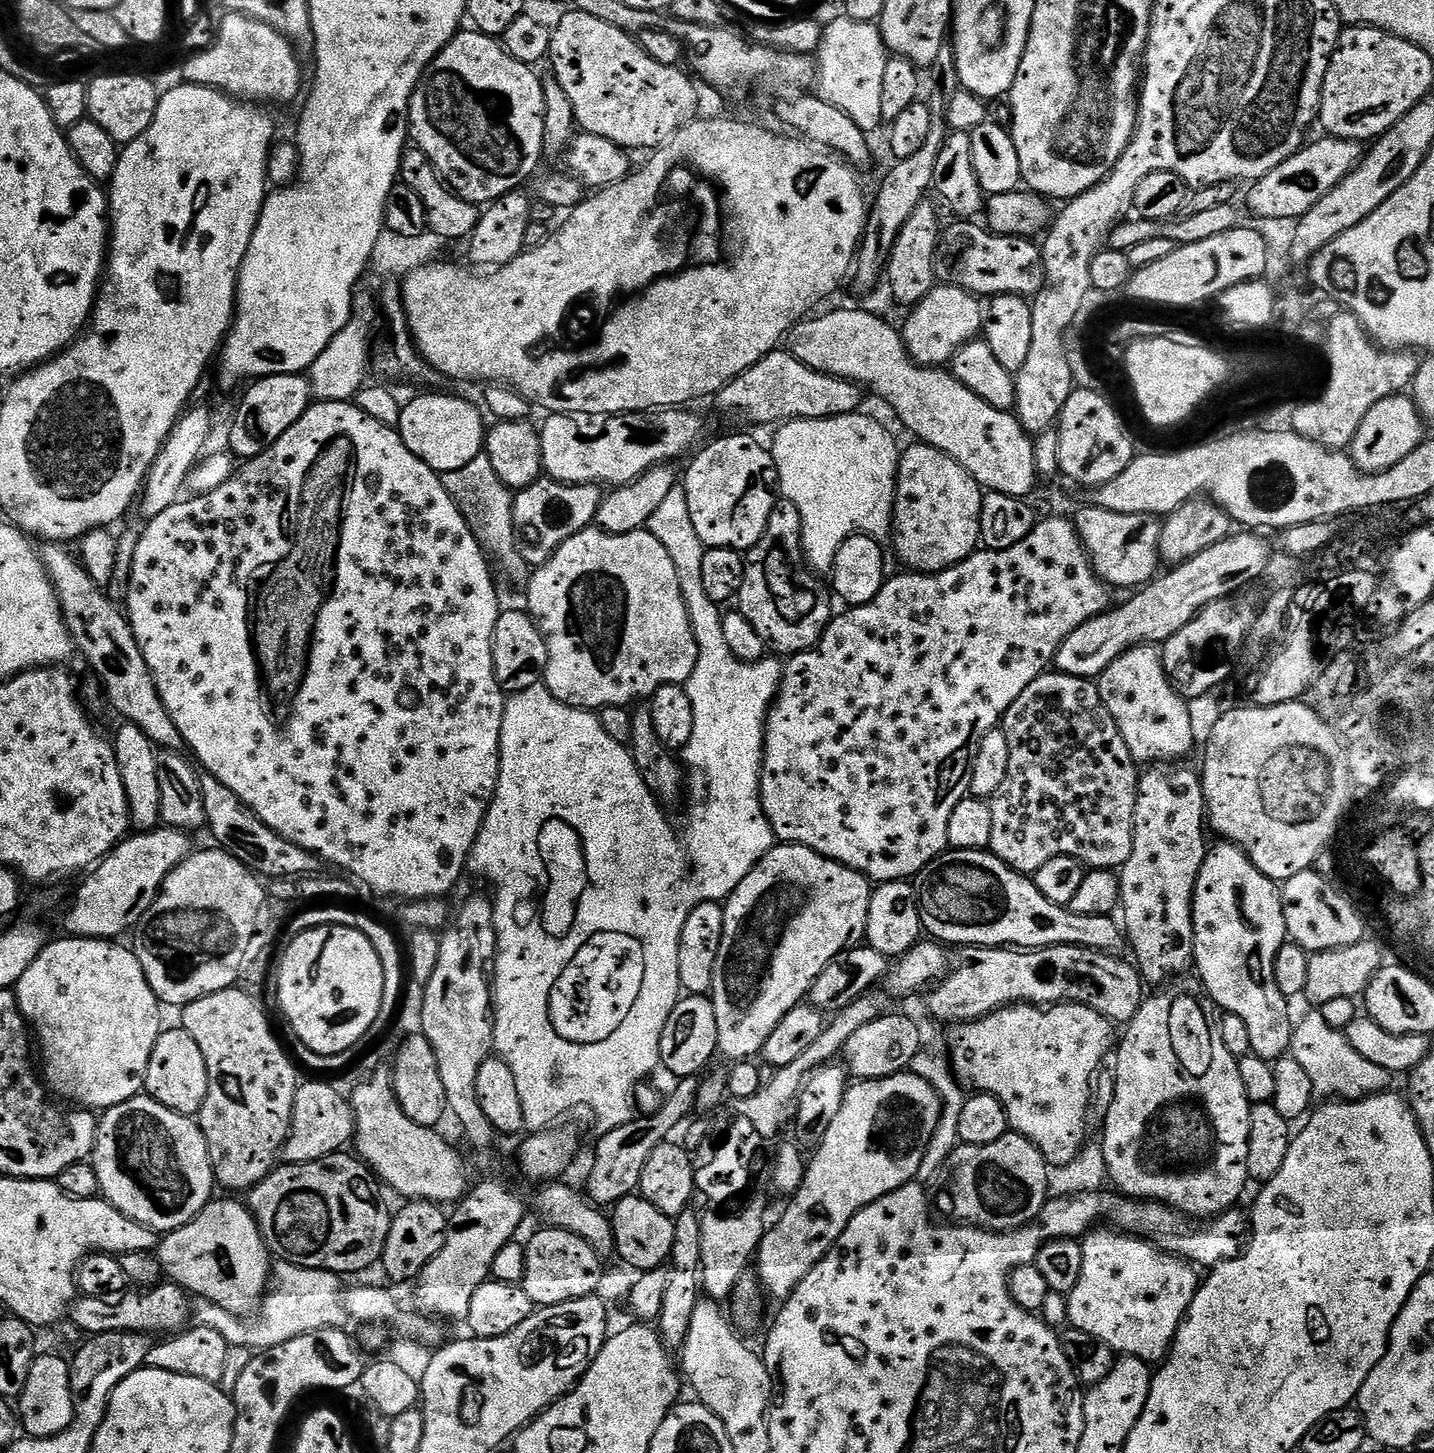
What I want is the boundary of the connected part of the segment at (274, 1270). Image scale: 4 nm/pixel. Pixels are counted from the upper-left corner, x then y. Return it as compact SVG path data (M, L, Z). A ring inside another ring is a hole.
M278 1260L271 1265L269 1284L253 1314L238 1317L209 1299L192 1296L189 1299L189 1317L197 1327L218 1331L228 1345L244 1346L256 1352L268 1351L300 1337L302 1333L324 1328L346 1328L350 1317L344 1306L344 1288L339 1280L339 1275L334 1272L298 1267Z

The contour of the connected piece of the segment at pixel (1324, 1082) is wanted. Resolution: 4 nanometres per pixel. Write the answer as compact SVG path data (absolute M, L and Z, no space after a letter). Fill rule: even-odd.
M1319 1010L1308 1011L1312 1012L1295 1021L1290 1055L1306 1069L1306 1074L1310 1074L1310 1082L1314 1082L1317 1097L1351 1102L1363 1100L1365 1096L1375 1096L1391 1085L1388 1083L1394 1080L1393 1073L1382 1070L1382 1066L1370 1062L1370 1058L1362 1058L1362 1054L1358 1054L1358 1050L1350 1046L1343 1031L1329 1026Z

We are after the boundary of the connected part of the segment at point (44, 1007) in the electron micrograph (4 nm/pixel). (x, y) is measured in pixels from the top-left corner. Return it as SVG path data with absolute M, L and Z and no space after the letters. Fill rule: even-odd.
M63 938L64 940L53 939L44 945L44 948L30 962L30 970L22 974L22 978L17 982L14 989L16 1001L20 1007L20 1013L25 1021L30 1025L31 1031L40 1039L40 1052L44 1055L44 1072L42 1080L53 1093L65 1096L68 1100L73 1100L73 1105L84 1110L107 1110L126 1102L130 1098L141 1095L144 1092L144 1079L146 1078L146 1066L150 1062L150 1054L154 1050L154 1042L158 1042L162 1025L160 1025L160 1011L162 1005L156 999L154 990L150 990L150 982L146 982L146 974L142 974L142 966L138 962L135 952L131 947L120 945L120 942L113 942L111 939L94 940L91 938Z

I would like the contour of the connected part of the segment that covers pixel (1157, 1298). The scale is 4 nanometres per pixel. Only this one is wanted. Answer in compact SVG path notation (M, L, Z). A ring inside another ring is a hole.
M1108 1226L1097 1227L1082 1240L1082 1278L1078 1278L1078 1286L1067 1293L1068 1324L1098 1338L1098 1342L1110 1346L1120 1356L1133 1356L1149 1362L1163 1361L1194 1294L1200 1289L1202 1280L1199 1275L1196 1277L1195 1271L1197 1269L1185 1257L1157 1248L1147 1238L1130 1236Z

